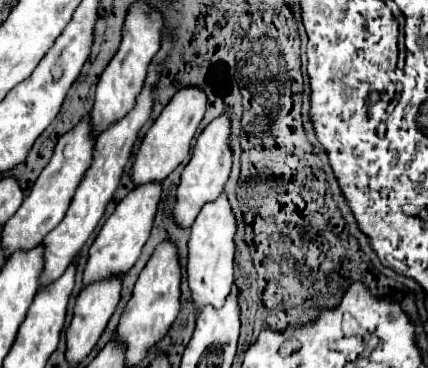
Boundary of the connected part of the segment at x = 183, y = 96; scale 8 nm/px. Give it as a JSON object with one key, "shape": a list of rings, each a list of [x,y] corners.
{"shape":[[[197,87],[179,89],[175,93],[175,97],[163,109],[159,119],[145,133],[145,137],[141,141],[141,147],[135,153],[135,161],[131,165],[129,177],[137,187],[145,185],[145,183],[163,183],[167,179],[167,175],[181,161],[187,159],[189,149],[191,149],[191,139],[193,139],[193,135],[195,135],[195,131],[197,131],[197,127],[199,127],[199,123],[205,115],[205,105],[207,105],[207,97]]]}

